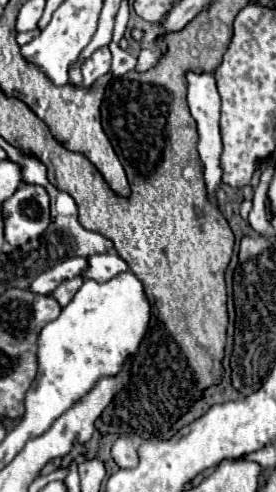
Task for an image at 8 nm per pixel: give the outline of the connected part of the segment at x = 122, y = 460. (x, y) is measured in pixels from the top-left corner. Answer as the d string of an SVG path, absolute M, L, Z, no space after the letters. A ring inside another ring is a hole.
M119 436L115 440L115 444L111 448L111 456L119 468L135 468L135 462L139 462L137 450L127 436Z

